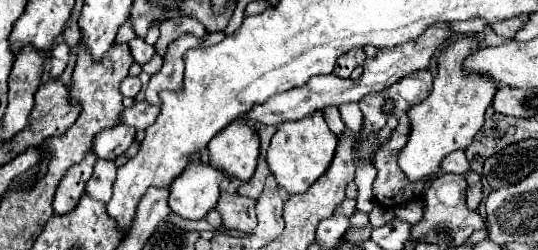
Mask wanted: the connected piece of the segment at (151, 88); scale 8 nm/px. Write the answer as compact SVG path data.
M186 33L168 47L162 69L150 77L150 83L146 87L146 101L150 105L160 105L160 97L158 97L160 91L180 91L182 89L184 78L184 59L182 57L188 49L194 49L194 47L204 47L204 37Z

